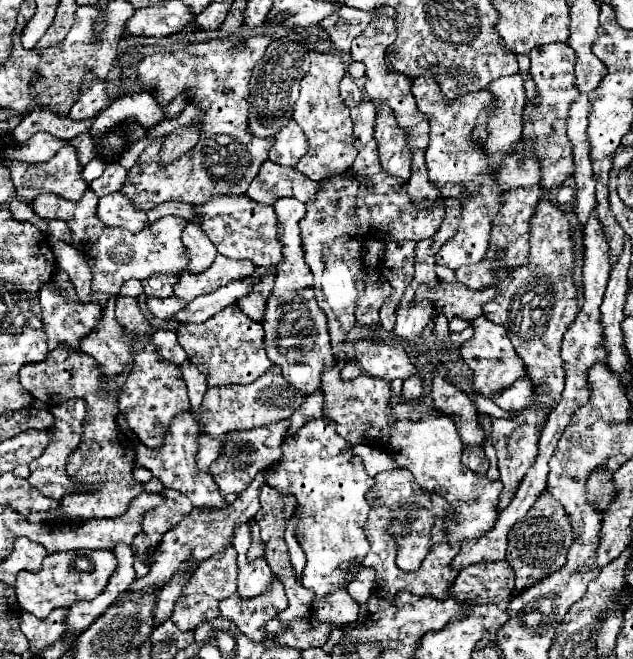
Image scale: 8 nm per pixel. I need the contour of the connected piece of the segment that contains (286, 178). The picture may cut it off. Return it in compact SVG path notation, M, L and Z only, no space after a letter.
M266 160L246 194L260 204L274 204L274 200L280 196L292 196L300 202L308 202L314 198L316 190L318 182L308 180L308 176L296 172L296 168L278 166Z

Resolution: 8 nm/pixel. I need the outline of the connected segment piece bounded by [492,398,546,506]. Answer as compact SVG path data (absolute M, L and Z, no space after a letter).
M530 398L528 408L518 418L492 418L492 444L498 452L498 470L500 470L500 480L504 484L500 506L510 504L522 476L532 466L532 460L536 458L536 452L538 452L538 436L540 436L538 432L544 420L546 420L546 412L540 408L534 408L534 398Z

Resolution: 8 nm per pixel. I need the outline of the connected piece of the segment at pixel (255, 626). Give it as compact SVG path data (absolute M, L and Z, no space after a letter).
M274 576L272 588L252 600L230 596L220 602L220 612L224 618L232 620L240 632L254 642L266 640L266 622L274 618L288 606L288 598L284 594L284 586Z

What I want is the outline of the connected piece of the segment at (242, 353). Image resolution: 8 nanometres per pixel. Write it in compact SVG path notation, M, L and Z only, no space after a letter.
M236 306L224 308L202 324L180 324L176 334L188 360L206 376L208 386L250 384L272 366L264 352L262 324L244 316Z

